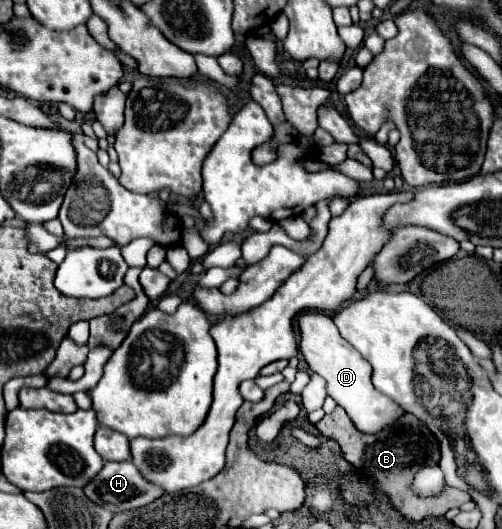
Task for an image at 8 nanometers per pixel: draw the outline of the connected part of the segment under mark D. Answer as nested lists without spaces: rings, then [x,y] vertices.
[[[304,312],[300,314],[300,352],[306,358],[312,372],[320,374],[326,380],[328,396],[332,396],[350,416],[350,420],[364,434],[380,432],[392,422],[400,420],[406,412],[388,396],[376,392],[370,382],[372,368],[370,364],[340,336],[334,320],[324,312]]]

